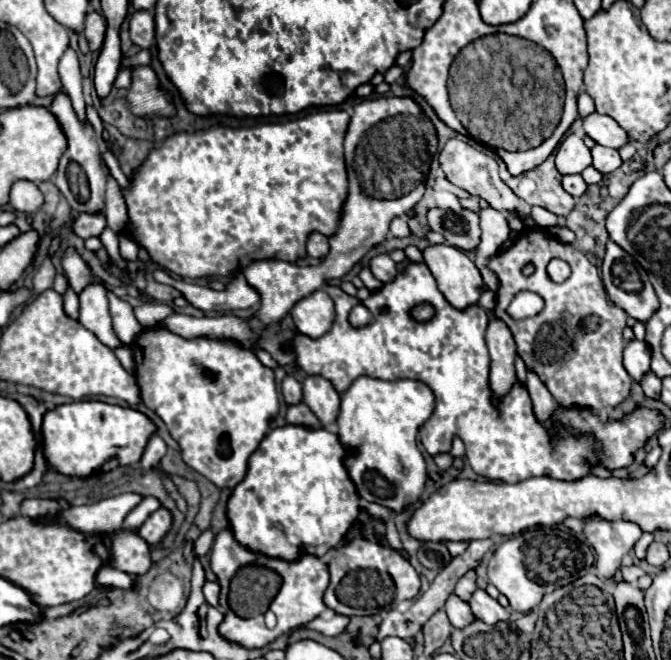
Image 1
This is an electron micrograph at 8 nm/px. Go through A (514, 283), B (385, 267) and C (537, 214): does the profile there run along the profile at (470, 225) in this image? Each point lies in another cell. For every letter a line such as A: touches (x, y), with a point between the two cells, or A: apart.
A: apart
B: apart
C: apart

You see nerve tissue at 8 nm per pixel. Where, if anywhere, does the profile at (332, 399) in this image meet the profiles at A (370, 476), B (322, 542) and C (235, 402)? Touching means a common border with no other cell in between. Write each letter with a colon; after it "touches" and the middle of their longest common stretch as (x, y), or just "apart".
A: touches (339, 411)
B: touches (326, 427)
C: apart

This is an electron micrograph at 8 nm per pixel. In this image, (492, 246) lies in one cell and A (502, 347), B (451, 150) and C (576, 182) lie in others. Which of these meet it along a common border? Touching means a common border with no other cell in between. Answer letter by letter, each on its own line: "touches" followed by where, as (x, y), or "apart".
A: apart
B: touches (499, 210)
C: apart

